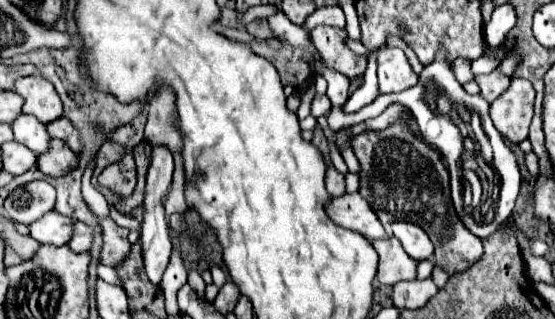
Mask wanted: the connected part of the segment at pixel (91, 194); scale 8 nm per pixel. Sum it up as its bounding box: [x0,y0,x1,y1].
[83,152,109,216]

